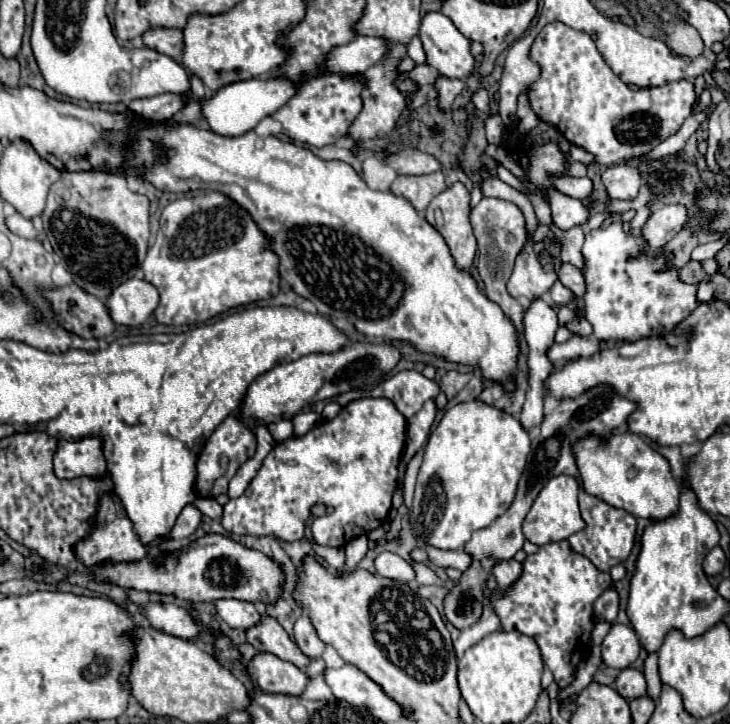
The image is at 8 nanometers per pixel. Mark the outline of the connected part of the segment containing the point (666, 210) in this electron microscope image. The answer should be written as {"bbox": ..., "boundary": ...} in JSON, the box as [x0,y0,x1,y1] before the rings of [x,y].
{"bbox":[642,205,686,255],"boundary":[[[662,205],[656,209],[642,227],[644,251],[654,255],[660,251],[678,231],[682,231],[686,221],[686,207],[684,205]]]}

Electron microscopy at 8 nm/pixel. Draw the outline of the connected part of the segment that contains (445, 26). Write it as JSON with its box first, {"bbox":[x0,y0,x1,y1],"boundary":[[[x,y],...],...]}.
{"bbox":[420,13,476,77],"boundary":[[[428,13],[420,25],[428,65],[446,77],[468,77],[476,71],[470,41],[442,13]]]}

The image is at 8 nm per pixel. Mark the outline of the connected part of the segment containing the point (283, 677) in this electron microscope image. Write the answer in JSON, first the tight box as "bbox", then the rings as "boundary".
{"bbox":[248,653,310,695],"boundary":[[[260,653],[248,663],[248,673],[260,689],[270,693],[302,695],[310,683],[310,677],[296,665],[278,659],[272,653]]]}

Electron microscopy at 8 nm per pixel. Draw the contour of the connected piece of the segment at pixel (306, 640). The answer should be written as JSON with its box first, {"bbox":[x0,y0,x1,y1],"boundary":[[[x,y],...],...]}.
{"bbox":[294,613,326,659],"boundary":[[[304,613],[294,623],[294,641],[308,659],[318,659],[324,653],[324,647],[326,647],[320,641],[320,637],[316,635],[316,629],[312,629],[312,621],[308,621],[308,613]]]}

